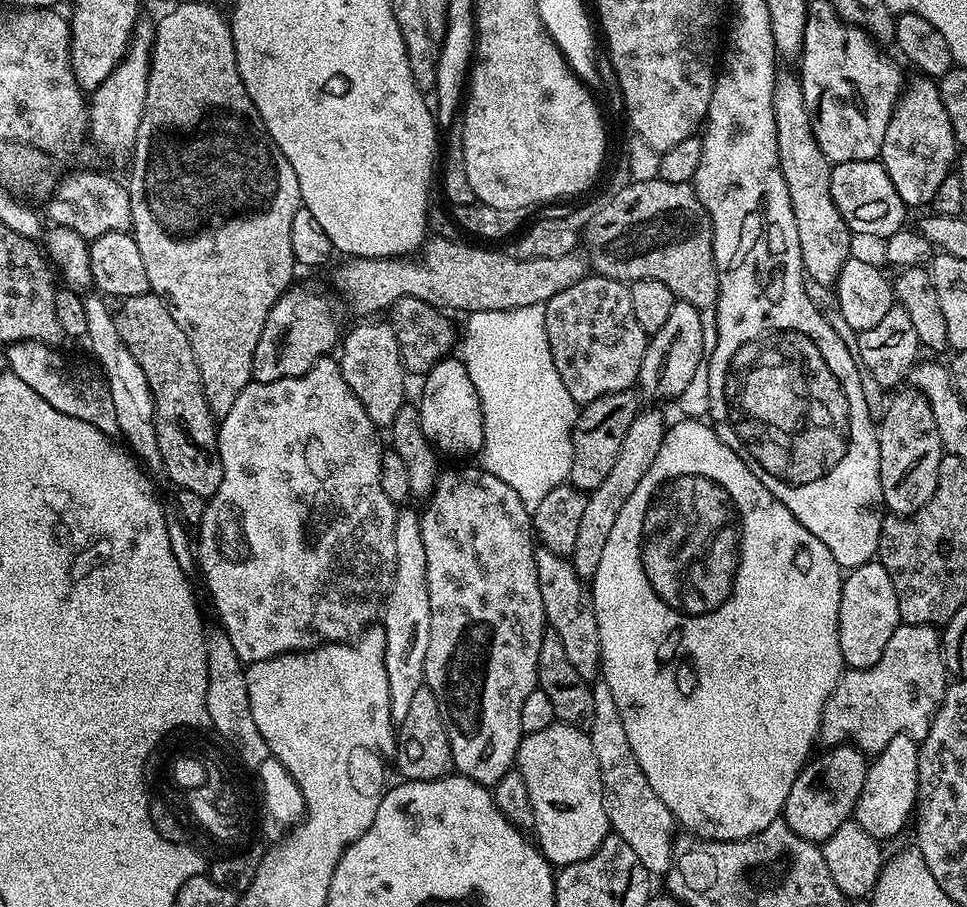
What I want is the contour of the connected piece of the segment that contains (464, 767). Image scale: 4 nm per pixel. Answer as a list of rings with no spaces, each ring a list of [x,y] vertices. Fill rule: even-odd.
[[[483,467],[448,468],[439,473],[432,495],[427,497],[424,513],[420,516],[418,538],[426,546],[426,588],[430,590],[430,646],[426,650],[424,683],[438,698],[438,706],[444,715],[446,734],[452,747],[452,766],[459,775],[474,782],[491,786],[502,778],[502,774],[513,771],[516,762],[516,751],[522,739],[522,701],[530,690],[538,687],[538,650],[542,650],[542,638],[546,631],[546,621],[542,610],[542,594],[538,590],[538,570],[536,569],[536,550],[530,509],[494,474],[485,472]]]

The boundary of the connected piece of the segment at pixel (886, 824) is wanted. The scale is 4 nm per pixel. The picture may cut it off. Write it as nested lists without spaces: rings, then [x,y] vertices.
[[[898,734],[898,738],[890,741],[886,750],[879,752],[868,765],[866,782],[862,782],[862,794],[856,803],[854,819],[875,840],[887,842],[909,824],[917,807],[918,794],[918,754],[917,741],[906,734]]]

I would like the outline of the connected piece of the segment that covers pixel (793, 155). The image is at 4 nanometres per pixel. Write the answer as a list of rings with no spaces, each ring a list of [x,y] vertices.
[[[784,70],[777,71],[776,83],[773,90],[773,106],[774,106],[774,126],[776,127],[776,137],[778,138],[778,158],[780,159],[780,169],[782,170],[782,178],[786,178],[786,186],[790,190],[790,206],[794,210],[794,222],[798,226],[798,246],[802,250],[802,262],[804,263],[804,274],[809,281],[812,280],[816,284],[821,284],[822,287],[831,289],[835,285],[836,279],[839,278],[839,272],[843,268],[843,264],[853,255],[852,240],[854,241],[853,233],[848,231],[846,222],[840,214],[838,214],[838,208],[834,206],[834,198],[830,198],[830,174],[832,173],[832,164],[822,154],[822,150],[818,146],[818,142],[814,138],[814,130],[812,129],[812,123],[810,122],[810,114],[806,110],[806,102],[804,101],[804,95],[800,89],[799,79],[795,75],[792,76]]]

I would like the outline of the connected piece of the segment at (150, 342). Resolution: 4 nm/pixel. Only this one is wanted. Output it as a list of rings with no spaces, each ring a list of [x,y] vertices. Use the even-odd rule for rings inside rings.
[[[151,291],[123,301],[119,306],[120,312],[118,310],[115,313],[115,319],[122,342],[130,348],[130,353],[138,360],[138,365],[142,366],[156,403],[158,450],[161,451],[164,463],[163,475],[168,475],[176,488],[194,490],[194,494],[202,494],[205,498],[213,496],[218,486],[222,486],[222,462],[218,454],[216,437],[218,420],[212,415],[210,406],[206,402],[194,350],[186,334],[182,334],[182,326],[174,322],[171,308]]]

